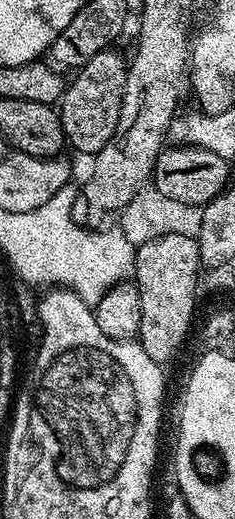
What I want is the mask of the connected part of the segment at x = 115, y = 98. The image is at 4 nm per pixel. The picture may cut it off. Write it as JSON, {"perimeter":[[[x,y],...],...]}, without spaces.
{"perimeter":[[[107,49],[96,53],[96,57],[92,57],[92,61],[85,63],[83,67],[77,68],[73,72],[74,80],[71,78],[66,87],[65,94],[60,100],[60,114],[62,119],[62,129],[65,135],[65,142],[82,155],[97,156],[100,149],[104,149],[104,145],[108,145],[108,141],[112,141],[112,137],[118,132],[118,128],[124,119],[124,100],[127,98],[126,89],[126,72],[128,70],[127,60],[121,59],[114,52],[114,49]]]}

